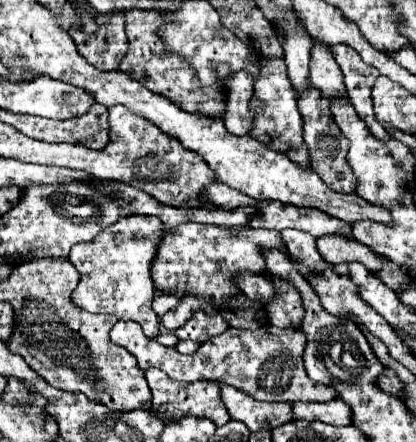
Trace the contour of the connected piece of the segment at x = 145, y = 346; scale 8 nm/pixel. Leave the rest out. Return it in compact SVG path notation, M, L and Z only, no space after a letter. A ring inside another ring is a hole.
M117 321L113 327L111 341L119 347L125 347L135 355L141 369L157 367L165 371L175 381L195 383L195 381L221 381L227 383L257 401L331 401L337 397L335 389L329 385L311 381L303 369L303 349L307 337L301 329L277 329L265 325L253 331L245 329L227 329L223 335L217 335L203 343L193 355L181 355L175 347L163 347L155 339L143 335L143 329L135 321ZM273 371L273 387L271 387Z

